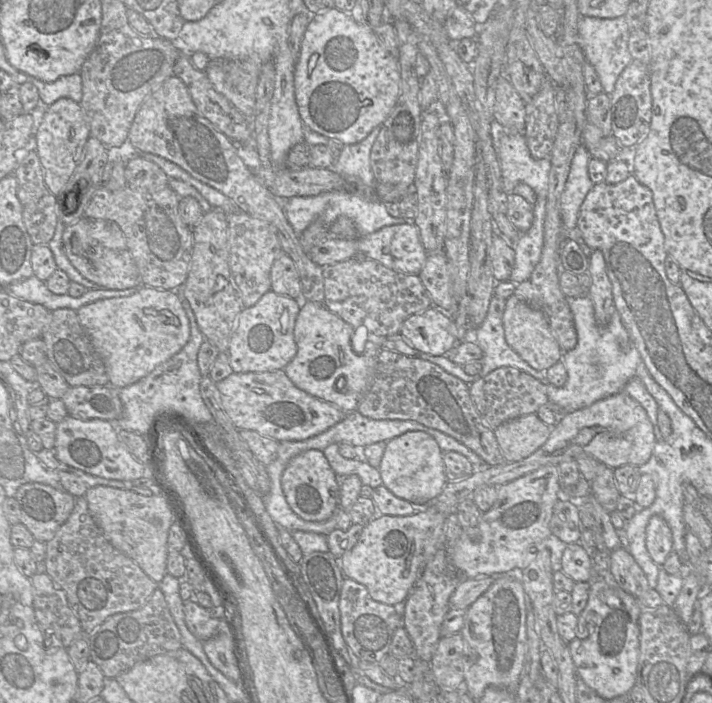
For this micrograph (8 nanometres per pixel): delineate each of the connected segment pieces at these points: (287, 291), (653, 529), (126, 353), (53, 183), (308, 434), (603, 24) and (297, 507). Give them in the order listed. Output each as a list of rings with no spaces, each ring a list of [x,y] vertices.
[[[284,252],[275,260],[271,269],[271,291],[296,299],[302,294],[300,276],[294,261]]]
[[[659,515],[650,518],[646,527],[646,548],[651,559],[661,566],[672,550],[673,536],[668,523]]]
[[[142,286],[130,296],[99,299],[77,310],[80,324],[101,357],[114,388],[130,386],[178,353],[190,338],[190,323],[178,295],[170,289]]]
[[[60,98],[46,110],[35,135],[35,151],[43,167],[44,182],[57,196],[80,163],[90,130],[80,103],[70,98]]]
[[[284,370],[233,372],[217,382],[216,387],[225,413],[238,430],[256,431],[276,441],[309,439],[328,430],[349,414],[297,388]]]
[[[580,15],[578,31],[579,43],[586,60],[594,67],[604,92],[611,95],[620,74],[633,60],[628,48],[630,29],[626,18],[624,16],[597,18]]]
[[[311,449],[293,457],[281,476],[281,488],[292,511],[311,522],[323,522],[331,517],[339,506],[341,478],[330,467],[323,451]]]

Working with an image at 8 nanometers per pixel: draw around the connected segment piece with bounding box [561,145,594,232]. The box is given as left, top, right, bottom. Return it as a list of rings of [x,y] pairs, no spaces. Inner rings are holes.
[[[579,145],[561,195],[561,219],[565,232],[576,229],[580,207],[594,185],[588,175],[590,158],[586,147]]]

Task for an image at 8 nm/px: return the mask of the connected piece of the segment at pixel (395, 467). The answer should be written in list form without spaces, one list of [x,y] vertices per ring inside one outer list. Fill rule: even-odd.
[[[422,431],[406,432],[387,441],[378,468],[382,484],[395,496],[412,505],[433,503],[448,482],[442,453],[436,441]]]

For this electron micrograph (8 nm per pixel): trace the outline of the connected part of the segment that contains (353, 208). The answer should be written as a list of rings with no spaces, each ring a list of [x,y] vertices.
[[[381,125],[375,127],[362,141],[345,145],[341,154],[334,161],[331,169],[351,183],[352,187],[349,191],[330,191],[317,196],[296,196],[285,200],[284,211],[297,236],[314,221],[323,221],[330,227],[340,215],[353,221],[359,236],[374,233],[385,226],[414,223],[414,219],[390,216],[386,204],[380,201],[376,195],[375,187],[378,182],[372,172],[370,154],[380,130]]]

